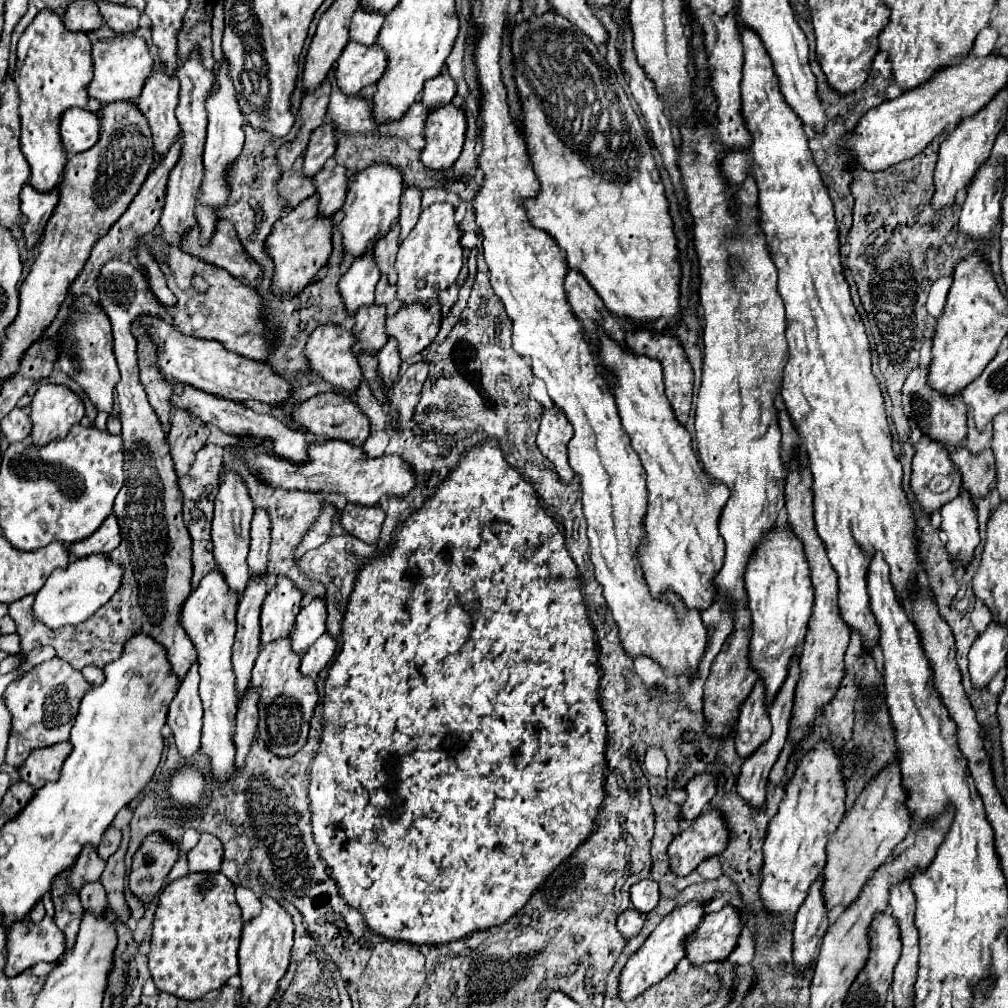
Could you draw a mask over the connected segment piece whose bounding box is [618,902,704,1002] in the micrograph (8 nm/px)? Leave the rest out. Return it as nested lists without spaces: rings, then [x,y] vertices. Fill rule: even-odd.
[[[688,902],[688,904],[678,906],[668,916],[664,916],[664,920],[654,928],[654,932],[646,938],[646,942],[626,962],[626,966],[620,974],[620,984],[618,984],[620,998],[624,998],[626,1002],[632,1002],[634,996],[640,996],[640,992],[648,990],[652,984],[658,984],[664,976],[668,976],[674,970],[678,960],[684,958],[686,936],[692,934],[694,928],[700,924],[700,918],[704,914],[702,906],[704,906],[704,902]]]

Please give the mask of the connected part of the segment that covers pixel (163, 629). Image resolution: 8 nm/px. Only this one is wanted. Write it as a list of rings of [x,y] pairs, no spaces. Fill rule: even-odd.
[[[108,260],[108,264],[104,264],[104,268],[100,270],[100,276],[96,280],[98,290],[100,290],[100,308],[108,314],[110,324],[112,324],[112,332],[114,332],[114,354],[120,366],[120,382],[116,386],[118,392],[118,412],[120,412],[120,422],[122,422],[122,446],[124,446],[124,488],[118,492],[116,502],[114,502],[114,514],[118,518],[120,524],[120,532],[122,532],[122,542],[120,546],[110,554],[112,562],[120,564],[124,570],[124,580],[118,588],[118,592],[112,596],[112,600],[108,600],[108,604],[104,604],[104,608],[100,608],[100,612],[96,612],[94,616],[90,616],[90,620],[78,624],[78,626],[64,626],[58,630],[50,630],[44,628],[44,624],[38,624],[32,618],[32,602],[34,596],[26,596],[24,600],[16,600],[14,604],[10,604],[8,614],[12,616],[12,620],[16,622],[16,632],[20,636],[20,654],[26,656],[30,650],[34,650],[36,646],[44,646],[50,644],[56,648],[56,656],[70,662],[76,670],[82,670],[88,664],[94,664],[98,668],[104,668],[106,664],[110,664],[112,660],[118,660],[124,644],[128,642],[130,636],[136,634],[148,634],[152,636],[158,644],[164,646],[168,662],[172,664],[172,672],[178,676],[178,680],[184,680],[184,676],[188,674],[188,668],[192,664],[198,662],[198,652],[196,646],[190,642],[190,636],[184,632],[180,620],[178,620],[178,612],[182,602],[188,598],[190,594],[190,578],[192,578],[192,550],[190,550],[190,534],[182,522],[182,496],[178,490],[178,478],[174,472],[174,464],[170,458],[170,450],[166,444],[166,432],[156,416],[156,412],[152,412],[152,406],[148,404],[146,392],[140,384],[138,378],[138,356],[136,356],[136,338],[130,332],[130,324],[134,322],[134,318],[138,314],[166,314],[154,300],[152,292],[148,292],[148,286],[144,282],[144,276],[140,270],[136,270],[130,262],[124,260]]]

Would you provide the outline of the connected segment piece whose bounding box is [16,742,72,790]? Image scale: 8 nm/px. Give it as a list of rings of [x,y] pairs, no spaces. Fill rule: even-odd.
[[[60,742],[60,744],[54,744],[52,748],[38,748],[16,770],[24,782],[28,782],[32,788],[38,790],[42,788],[44,782],[58,780],[62,762],[70,752],[70,748],[72,748],[70,742]]]

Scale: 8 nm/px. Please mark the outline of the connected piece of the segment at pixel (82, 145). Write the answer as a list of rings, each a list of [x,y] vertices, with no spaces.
[[[68,108],[60,120],[60,136],[68,156],[92,148],[100,136],[98,116],[86,108]]]

